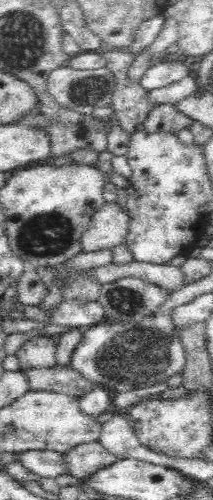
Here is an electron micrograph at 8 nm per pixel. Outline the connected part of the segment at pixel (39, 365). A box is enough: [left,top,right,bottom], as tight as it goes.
[16,337,56,372]

